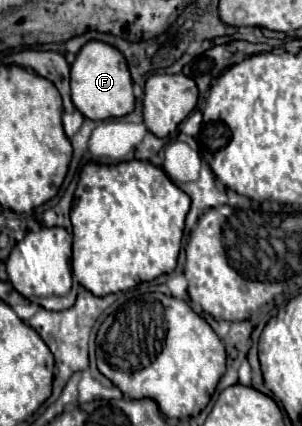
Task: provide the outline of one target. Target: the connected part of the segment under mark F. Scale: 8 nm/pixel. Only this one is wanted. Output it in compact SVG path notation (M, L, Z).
M88 41L80 49L80 53L76 55L76 61L72 63L70 87L72 87L72 101L76 109L88 119L106 121L114 117L124 117L134 111L134 93L132 93L128 63L124 55L108 43Z

